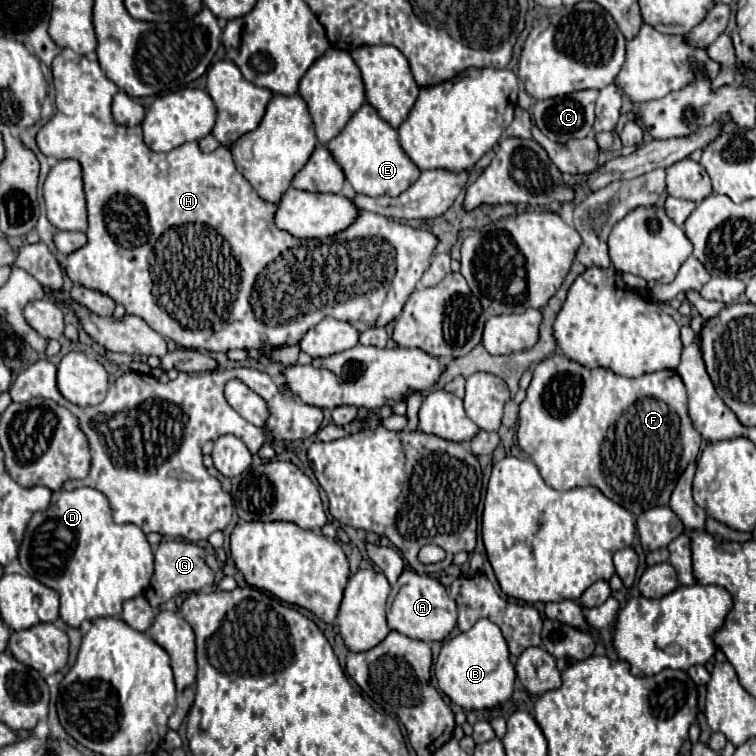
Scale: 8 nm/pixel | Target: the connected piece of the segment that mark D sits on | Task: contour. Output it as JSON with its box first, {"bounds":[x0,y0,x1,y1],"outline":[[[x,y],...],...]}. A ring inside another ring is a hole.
{"bounds":[19,487,153,627],"outline":[[[91,487],[73,491],[59,489],[53,493],[51,507],[45,513],[35,513],[27,525],[19,563],[31,577],[59,593],[59,618],[67,627],[79,627],[85,619],[91,621],[95,617],[119,617],[123,603],[139,597],[149,587],[153,575],[153,551],[145,533],[135,525],[115,523],[107,497]]]}

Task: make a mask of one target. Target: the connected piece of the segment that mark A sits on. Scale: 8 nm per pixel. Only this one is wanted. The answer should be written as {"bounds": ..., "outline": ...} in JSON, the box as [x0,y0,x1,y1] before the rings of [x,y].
{"bounds":[387,571,457,643],"outline":[[[403,571],[391,589],[393,599],[387,607],[387,623],[393,631],[399,631],[411,639],[425,643],[443,641],[449,637],[451,629],[457,625],[457,605],[447,595],[447,589],[429,575],[419,575],[415,571]]]}

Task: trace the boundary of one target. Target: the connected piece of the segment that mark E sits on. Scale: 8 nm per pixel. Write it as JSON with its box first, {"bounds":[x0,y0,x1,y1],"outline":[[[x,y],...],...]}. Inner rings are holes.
{"bounds":[327,103,421,197],"outline":[[[365,103],[349,119],[345,129],[335,139],[331,139],[327,147],[333,153],[333,157],[339,161],[339,165],[343,167],[347,181],[361,195],[397,197],[403,191],[407,191],[407,187],[413,185],[421,175],[419,167],[401,149],[397,129],[393,129],[387,121],[383,121],[369,103]]]}

